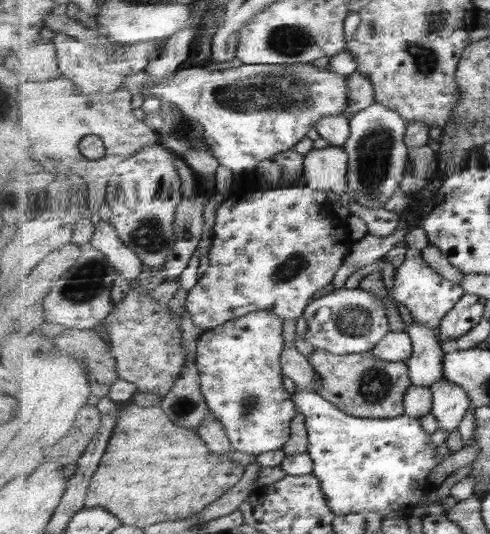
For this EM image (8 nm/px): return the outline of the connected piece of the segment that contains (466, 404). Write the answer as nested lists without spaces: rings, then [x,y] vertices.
[[[445,377],[436,381],[431,388],[433,392],[433,411],[431,413],[438,419],[440,429],[451,433],[454,429],[458,429],[458,425],[464,421],[464,417],[468,417],[472,410],[469,394],[461,385],[455,384]]]

